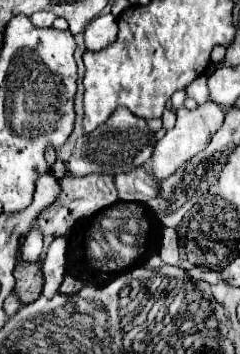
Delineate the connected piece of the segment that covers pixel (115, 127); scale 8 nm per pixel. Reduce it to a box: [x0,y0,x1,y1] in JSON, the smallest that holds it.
[67,107,155,177]

